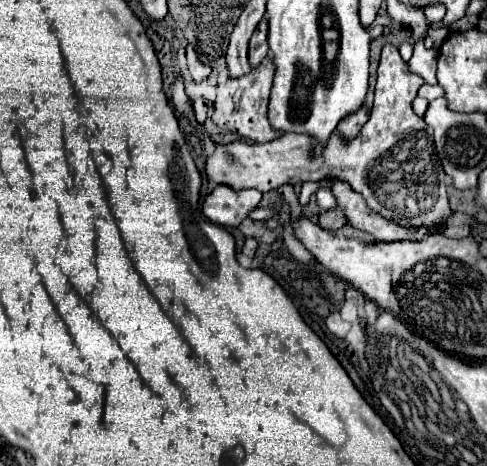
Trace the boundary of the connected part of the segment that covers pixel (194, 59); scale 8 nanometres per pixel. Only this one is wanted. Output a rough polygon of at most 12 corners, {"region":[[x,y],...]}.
{"region":[[192,45],[186,47],[188,71],[196,83],[210,75],[210,65],[200,63]]}

